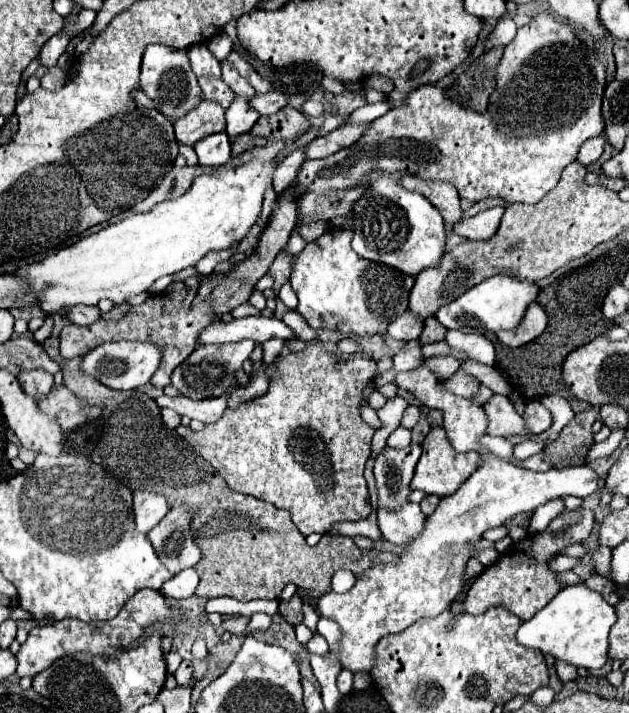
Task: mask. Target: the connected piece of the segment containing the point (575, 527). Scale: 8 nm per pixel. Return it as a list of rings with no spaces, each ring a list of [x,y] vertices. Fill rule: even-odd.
[[[577,509],[577,511],[563,511],[557,515],[545,531],[527,535],[525,541],[521,539],[517,545],[513,543],[511,551],[505,551],[495,563],[483,569],[483,573],[471,583],[467,597],[463,599],[463,611],[471,615],[485,613],[491,605],[503,605],[511,609],[519,619],[527,621],[531,619],[539,609],[551,601],[555,593],[563,589],[563,585],[557,579],[557,573],[549,569],[549,561],[559,555],[561,549],[573,543],[581,543],[591,535],[595,517],[591,509]],[[519,549],[519,551],[517,551]]]

